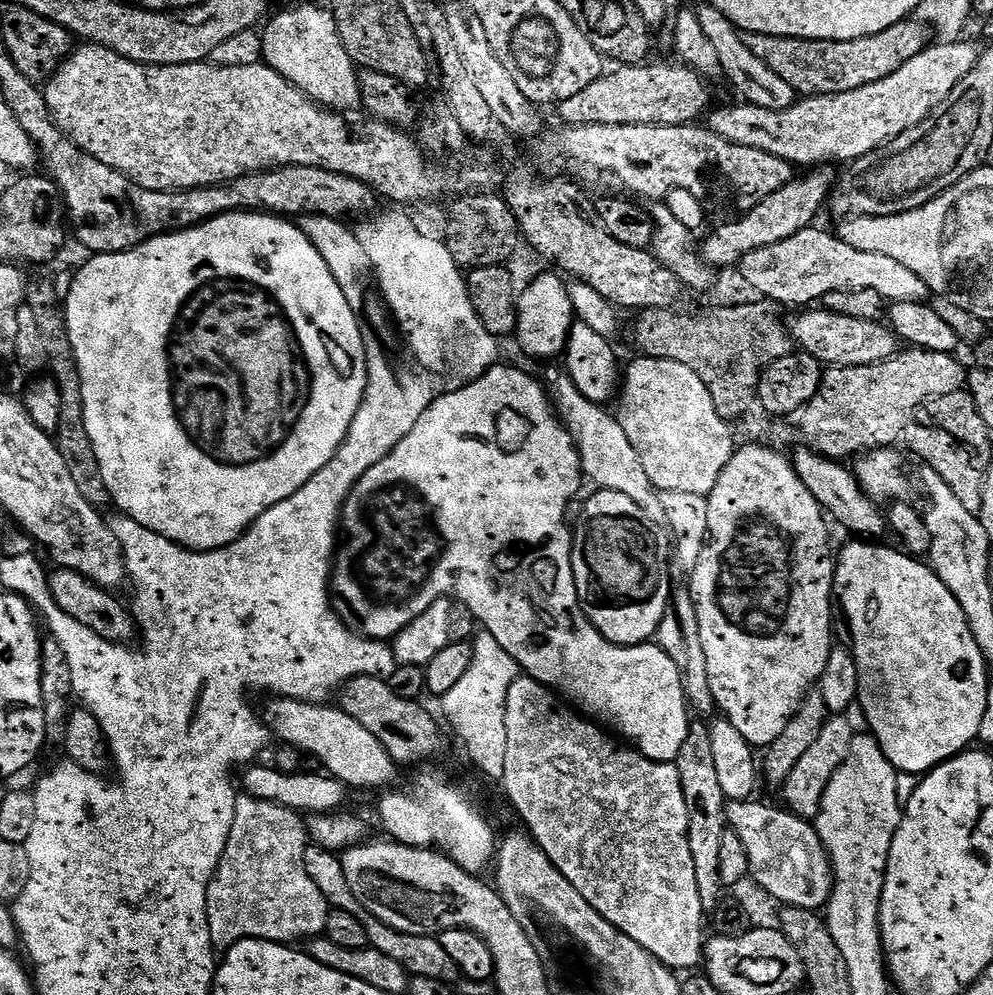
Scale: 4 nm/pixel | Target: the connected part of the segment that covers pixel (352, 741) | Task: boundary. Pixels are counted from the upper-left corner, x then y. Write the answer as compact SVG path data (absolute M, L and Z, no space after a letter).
M283 698L269 699L266 723L271 735L277 741L287 742L300 749L304 754L313 756L324 763L323 771L329 776L335 776L349 789L380 788L384 790L396 776L398 765L390 758L390 754L362 726L362 722L354 722L350 714L346 714L339 706L323 704L307 704L301 700L286 700Z

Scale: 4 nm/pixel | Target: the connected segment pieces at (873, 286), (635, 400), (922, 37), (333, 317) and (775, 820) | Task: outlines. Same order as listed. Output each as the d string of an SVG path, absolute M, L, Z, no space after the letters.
M813 226L794 234L794 238L786 238L782 242L774 242L774 246L762 246L762 250L754 250L746 254L746 258L740 261L738 267L747 281L761 290L765 298L781 305L804 304L800 306L812 306L815 302L823 301L826 294L834 290L846 290L847 288L865 288L866 290L878 290L878 294L884 296L885 301L919 300L927 301L930 296L929 288L914 270L906 270L902 262L894 262L894 258L886 258L886 254L866 254L866 250L854 250L854 246L846 246L839 235L828 232L819 232L819 227Z
M645 355L639 359L626 368L618 392L618 419L622 430L626 430L626 438L630 438L630 446L634 446L634 451L638 453L650 482L661 493L707 497L714 490L714 482L718 482L718 474L726 470L726 462L730 462L734 451L729 421L723 420L718 410L714 410L714 398L710 398L706 382L702 382L690 366Z
M909 18L902 22L898 22L894 26L882 30L878 34L870 34L866 38L854 38L853 40L803 40L802 38L794 38L793 36L771 36L770 34L758 34L757 32L743 33L746 46L748 46L750 50L752 50L754 54L770 68L770 70L774 70L783 81L788 82L790 86L793 87L793 90L804 98L810 96L825 96L826 94L846 94L850 90L858 90L858 86L870 86L870 82L882 82L882 78L894 74L894 70L898 70L898 66L906 66L906 62L910 62L910 58L922 54L922 50L929 47L930 39L928 40L928 35L930 35L928 25L921 24L920 21L915 18Z
M227 212L197 228L156 236L128 252L105 252L91 259L92 272L80 272L72 280L66 319L82 378L86 434L94 442L94 454L98 454L102 482L106 482L111 503L116 503L120 507L117 509L134 518L134 522L146 526L146 530L154 530L154 534L162 534L162 538L193 552L225 548L243 536L266 510L302 490L342 446L368 385L365 333L360 332L356 321L357 309L346 302L342 286L338 286L330 266L326 266L322 254L299 223L262 212Z
M756 798L733 800L728 804L728 826L746 846L749 877L779 905L820 910L832 897L834 877L828 851L815 827L783 807L759 804Z

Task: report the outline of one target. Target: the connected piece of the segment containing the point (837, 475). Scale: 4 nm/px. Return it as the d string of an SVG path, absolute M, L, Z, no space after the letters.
M800 446L796 456L791 457L791 462L798 478L802 478L806 490L810 490L810 494L814 494L814 498L825 513L833 521L836 519L846 531L857 532L860 536L880 536L883 534L884 528L886 532L886 516L881 505L870 499L860 489L860 484L851 467L845 466L839 460L831 460L829 456L822 456L807 446Z

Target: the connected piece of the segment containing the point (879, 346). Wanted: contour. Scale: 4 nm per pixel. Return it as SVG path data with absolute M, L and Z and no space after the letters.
M804 310L801 316L790 320L793 341L803 351L818 358L821 365L834 368L870 366L889 360L898 351L898 337L887 323L878 320L850 318L846 314L834 314L823 310Z

